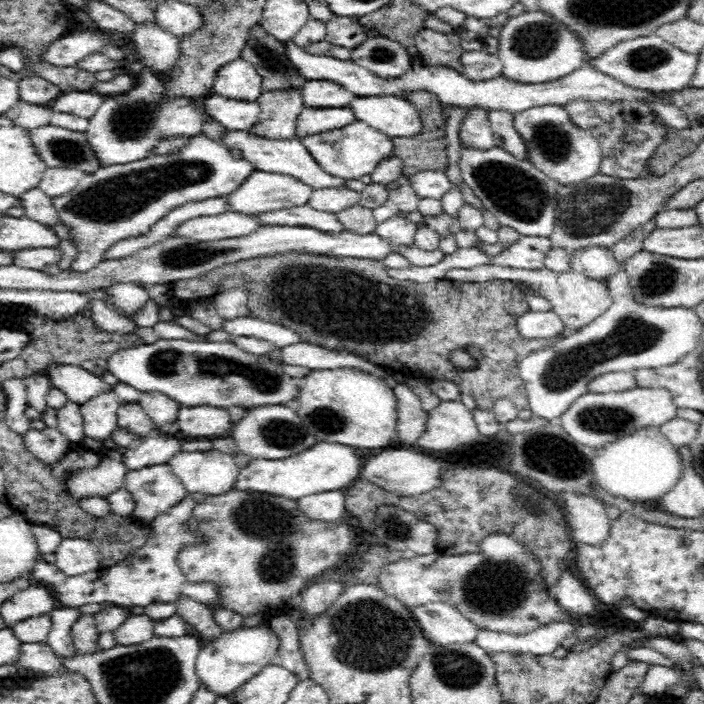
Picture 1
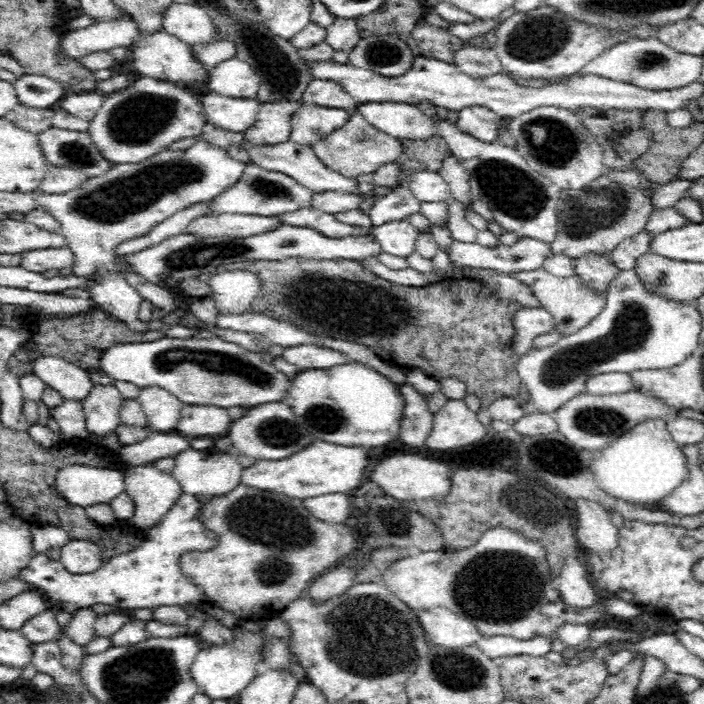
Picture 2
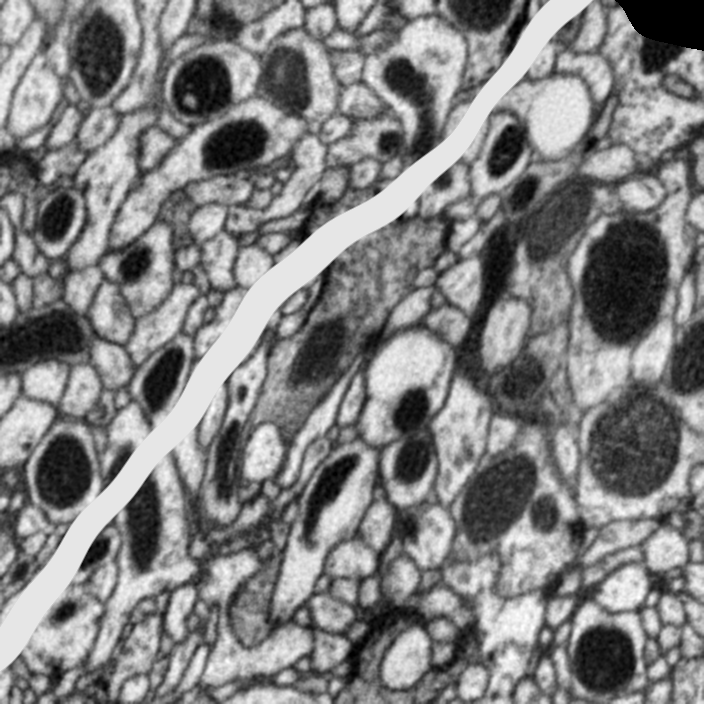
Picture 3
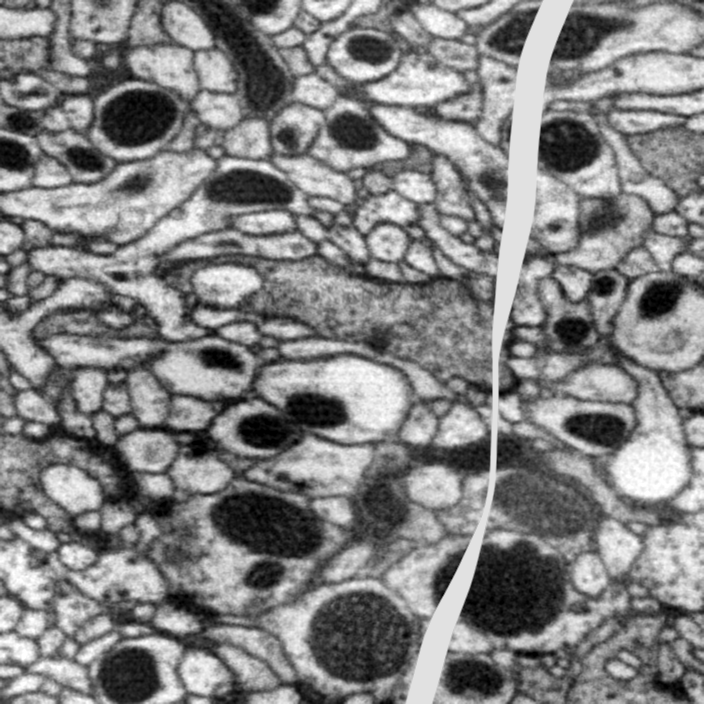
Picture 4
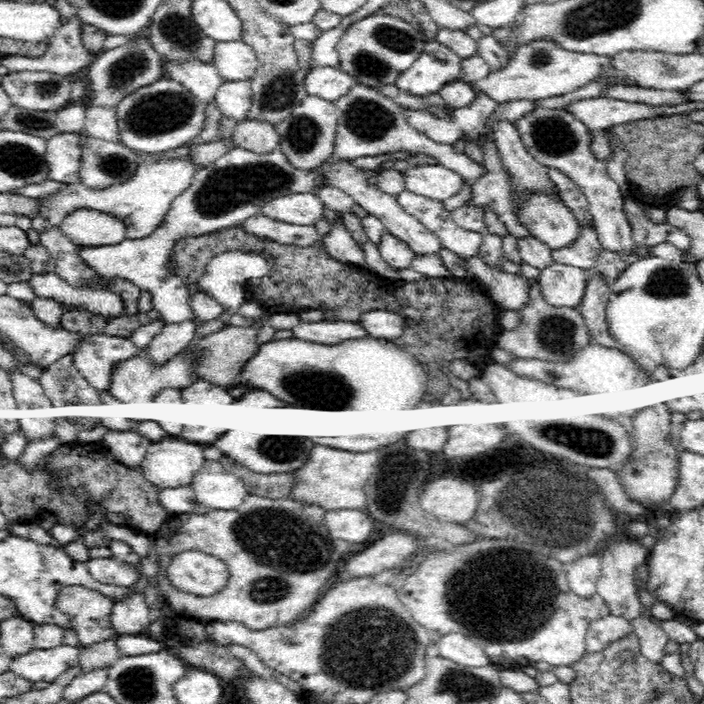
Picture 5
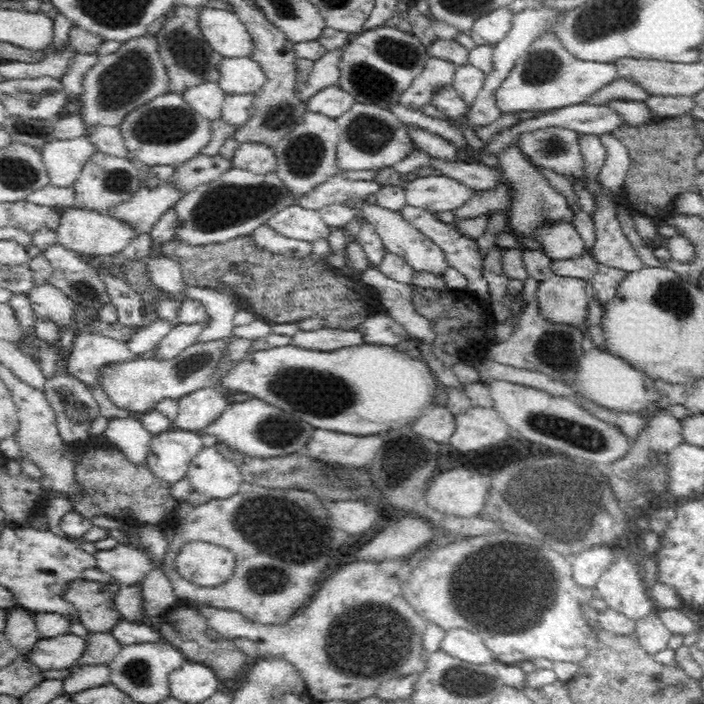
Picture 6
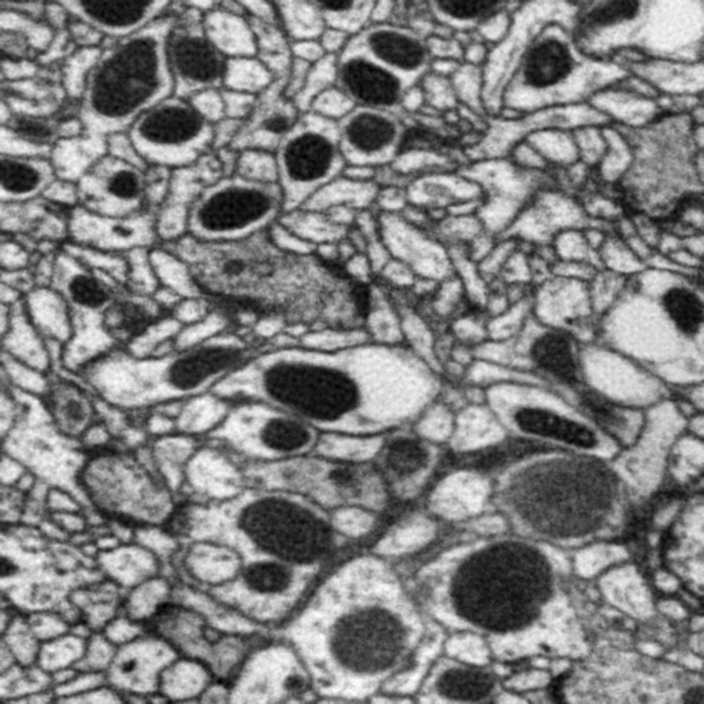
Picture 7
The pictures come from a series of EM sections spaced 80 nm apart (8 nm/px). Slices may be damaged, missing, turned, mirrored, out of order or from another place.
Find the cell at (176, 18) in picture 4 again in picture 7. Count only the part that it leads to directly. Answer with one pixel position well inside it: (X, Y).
(230, 33)

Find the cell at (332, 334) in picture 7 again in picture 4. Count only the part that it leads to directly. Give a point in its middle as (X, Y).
(305, 349)

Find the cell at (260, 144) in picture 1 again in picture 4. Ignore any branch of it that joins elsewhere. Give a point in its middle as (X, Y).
(316, 180)

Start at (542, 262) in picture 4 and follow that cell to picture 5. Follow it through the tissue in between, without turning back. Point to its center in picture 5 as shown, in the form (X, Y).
(511, 291)

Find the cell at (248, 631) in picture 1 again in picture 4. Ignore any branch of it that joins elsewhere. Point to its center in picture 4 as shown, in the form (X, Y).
(203, 675)

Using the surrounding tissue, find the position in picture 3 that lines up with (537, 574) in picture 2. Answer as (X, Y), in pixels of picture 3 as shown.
(624, 231)

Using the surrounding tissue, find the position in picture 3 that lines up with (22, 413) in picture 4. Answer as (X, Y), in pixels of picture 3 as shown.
(324, 679)

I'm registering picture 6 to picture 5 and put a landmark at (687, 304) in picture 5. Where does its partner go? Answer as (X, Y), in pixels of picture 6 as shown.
(686, 314)

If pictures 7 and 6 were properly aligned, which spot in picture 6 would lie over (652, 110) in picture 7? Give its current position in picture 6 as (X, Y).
(650, 112)

